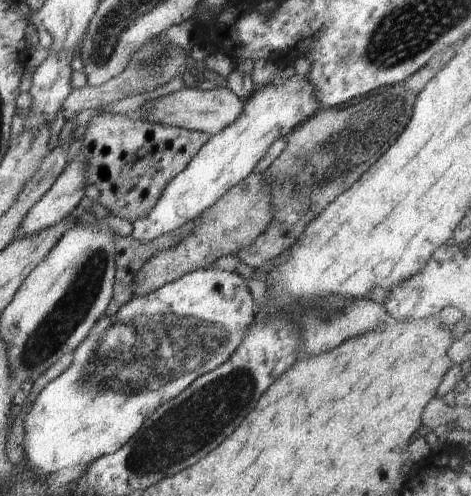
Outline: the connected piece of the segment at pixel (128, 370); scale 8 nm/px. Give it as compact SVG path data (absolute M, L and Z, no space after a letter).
M200 269L184 274L180 278L165 284L162 288L150 292L146 296L133 296L128 302L125 302L116 314L112 316L100 317L98 324L90 329L88 336L75 348L72 356L70 367L50 384L46 385L43 390L36 396L34 404L30 406L28 414L24 416L22 428L24 428L23 454L26 454L26 464L32 468L36 476L46 474L50 476L52 472L58 472L62 468L74 468L78 464L90 464L98 460L101 456L112 454L120 450L132 436L142 428L145 418L152 416L157 408L166 404L168 400L174 400L184 389L188 388L196 378L218 368L230 356L240 348L242 340L248 336L248 328L252 328L252 322L256 320L257 306L252 298L246 279L240 275L226 270Z

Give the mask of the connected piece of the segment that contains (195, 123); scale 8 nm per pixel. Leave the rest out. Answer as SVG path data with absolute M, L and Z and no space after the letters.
M210 85L199 89L184 86L180 90L151 101L152 108L148 112L150 118L142 110L144 106L129 115L136 120L148 121L149 123L161 124L167 127L184 127L188 130L206 132L210 137L224 130L228 124L232 124L232 121L238 120L240 112L244 108L243 99L238 97L230 88L220 86L212 88Z

